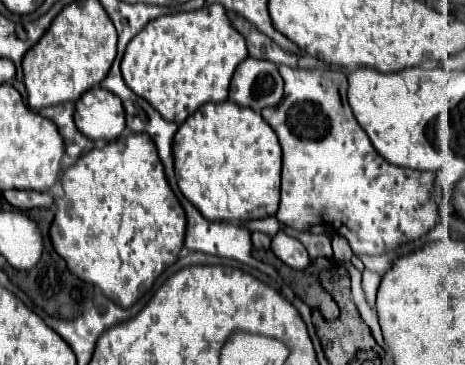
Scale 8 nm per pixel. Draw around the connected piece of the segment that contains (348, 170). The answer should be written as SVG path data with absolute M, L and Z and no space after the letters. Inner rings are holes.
M279 65L279 73L285 81L283 101L271 109L263 109L261 115L273 127L283 147L281 205L275 215L281 225L309 231L311 225L327 223L347 239L355 255L383 255L427 235L441 223L441 207L433 197L435 173L395 167L373 149L347 103L345 73L333 69L293 69L287 65Z

